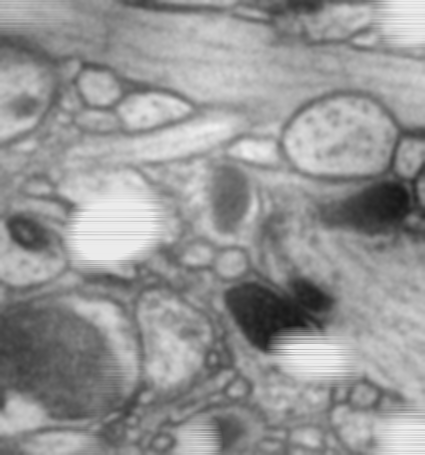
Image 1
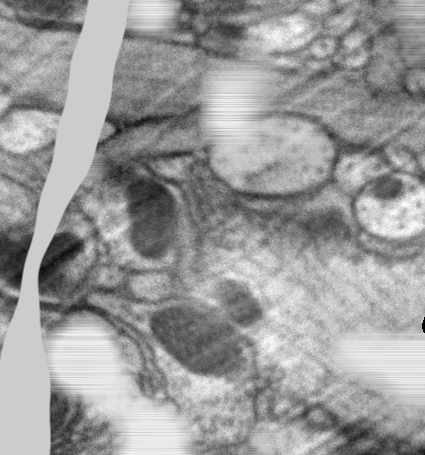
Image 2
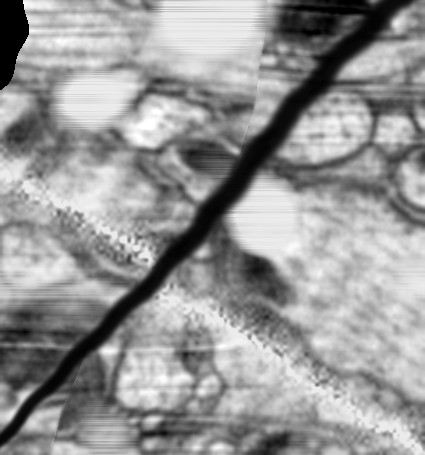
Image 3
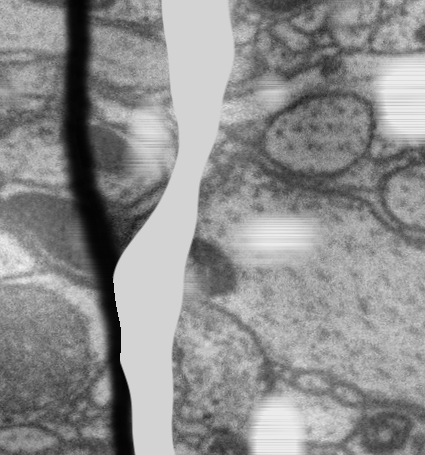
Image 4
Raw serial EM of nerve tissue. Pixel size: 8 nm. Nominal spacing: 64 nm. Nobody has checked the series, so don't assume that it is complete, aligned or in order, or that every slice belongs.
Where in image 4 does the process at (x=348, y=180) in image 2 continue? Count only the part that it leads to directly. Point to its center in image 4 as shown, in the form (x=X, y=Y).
(x=387, y=140)

